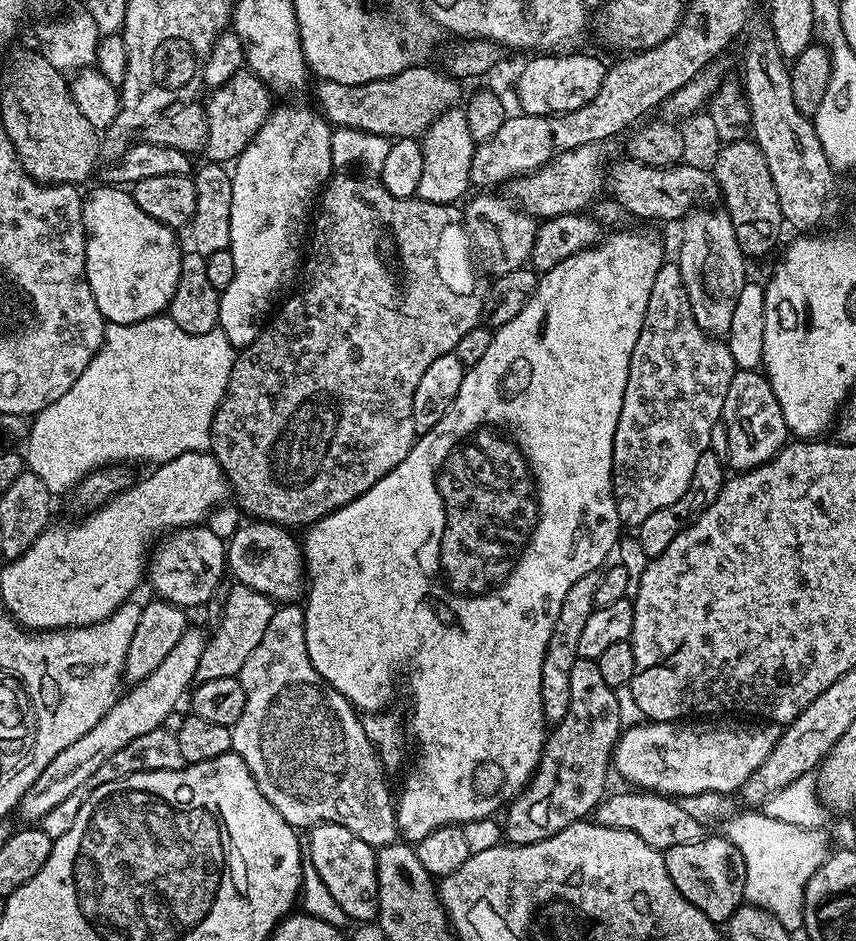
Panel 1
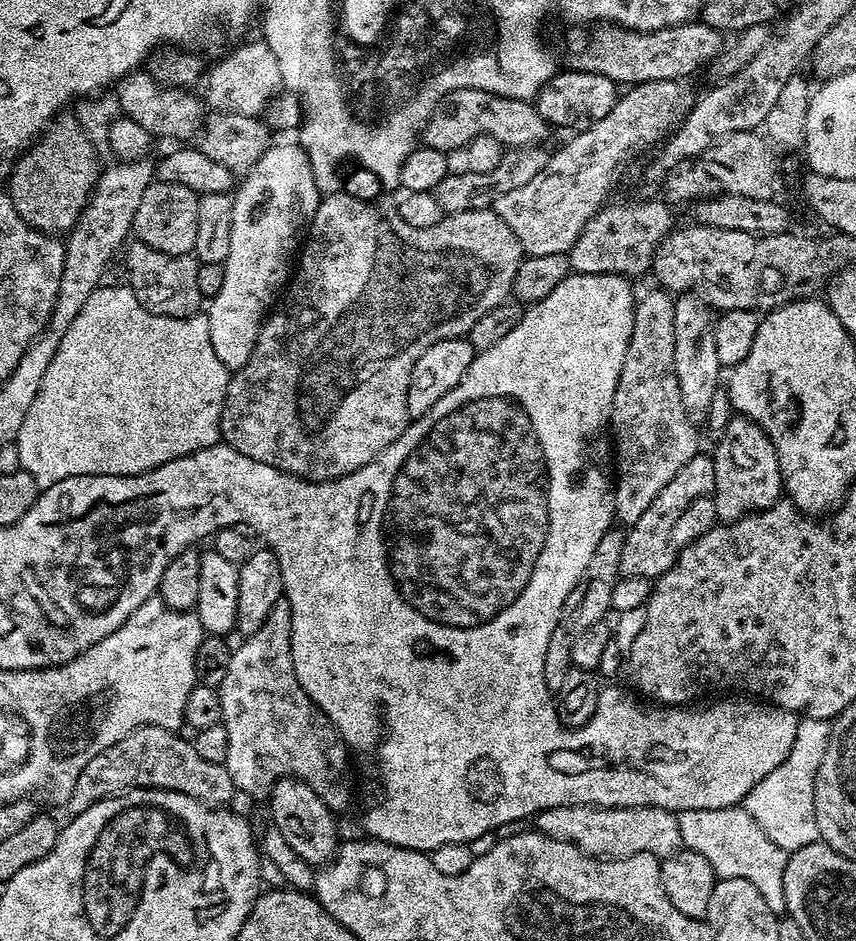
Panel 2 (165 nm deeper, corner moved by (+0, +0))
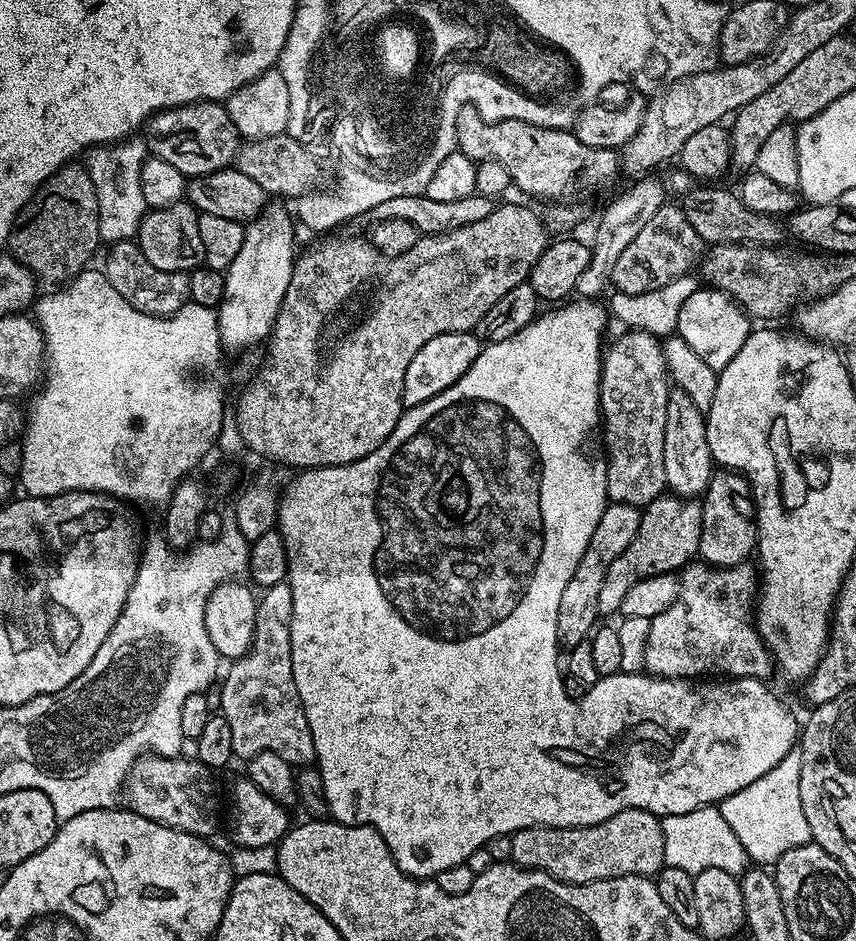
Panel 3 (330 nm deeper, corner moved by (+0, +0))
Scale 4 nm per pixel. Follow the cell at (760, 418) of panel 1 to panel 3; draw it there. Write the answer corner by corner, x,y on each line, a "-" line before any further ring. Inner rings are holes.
731,470
713,471
712,480
702,497
702,538
700,539
699,559
711,564
713,568
733,568
735,564
745,563
748,555
758,548
756,539
756,504
752,501
752,488
748,485
747,476

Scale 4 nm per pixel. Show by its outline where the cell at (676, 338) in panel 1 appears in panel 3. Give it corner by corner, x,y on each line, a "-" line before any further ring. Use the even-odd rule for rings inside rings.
628,330
621,340
616,340
607,347
602,356
600,370
600,415
602,417
602,435
608,458
608,498
613,504
625,504
643,509
652,500
657,500
666,488
666,470
664,469
664,439
666,438
666,402
670,391
670,379
667,364
664,361
664,345
656,336
642,331

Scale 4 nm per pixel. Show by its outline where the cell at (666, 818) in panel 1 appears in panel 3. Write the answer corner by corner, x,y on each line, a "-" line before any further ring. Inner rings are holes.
627,808
606,822
581,828
534,826
512,833
511,863
520,868
549,872
567,884
589,884
619,876
655,877
665,867
666,838
662,838
661,817
641,808

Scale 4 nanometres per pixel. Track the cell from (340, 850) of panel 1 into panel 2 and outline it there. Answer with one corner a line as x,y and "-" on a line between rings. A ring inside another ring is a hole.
285,776
272,787
272,824
278,835
284,839
284,844
296,856
301,856
308,864
323,866
333,859
338,847
336,835
337,817
332,809
306,786
306,782

